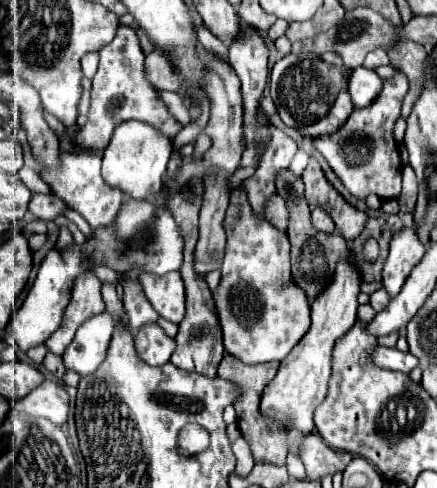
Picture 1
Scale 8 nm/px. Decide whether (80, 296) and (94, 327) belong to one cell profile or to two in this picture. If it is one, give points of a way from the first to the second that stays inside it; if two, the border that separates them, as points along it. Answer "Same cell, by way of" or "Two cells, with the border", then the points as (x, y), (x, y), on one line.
Two cells, with the border (62, 356), (65, 348), (73, 341), (77, 328), (85, 320), (97, 314), (102, 314), (105, 311)

